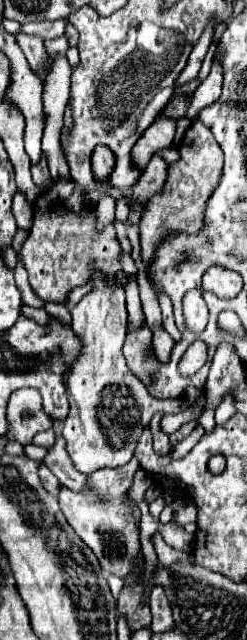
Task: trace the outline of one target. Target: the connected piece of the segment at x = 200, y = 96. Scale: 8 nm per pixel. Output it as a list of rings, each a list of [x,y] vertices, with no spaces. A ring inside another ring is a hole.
[[[214,63],[212,65],[212,71],[208,75],[206,81],[200,83],[200,87],[194,91],[194,97],[192,97],[192,105],[188,109],[188,119],[194,121],[198,109],[214,103],[218,97],[220,97],[220,91],[222,91],[222,73],[220,73],[220,67]]]

